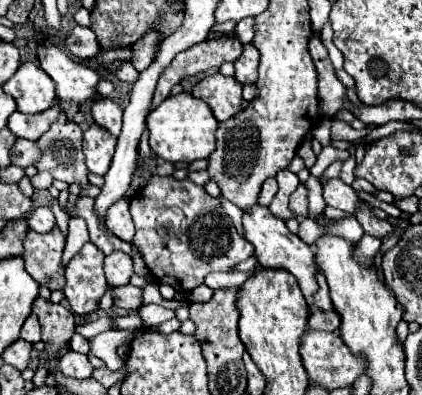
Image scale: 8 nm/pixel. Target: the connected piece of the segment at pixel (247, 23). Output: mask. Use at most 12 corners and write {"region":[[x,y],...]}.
{"region":[[254,19],[240,21],[234,33],[244,45],[254,37]]}

